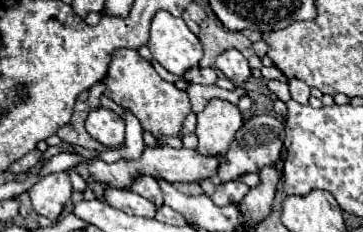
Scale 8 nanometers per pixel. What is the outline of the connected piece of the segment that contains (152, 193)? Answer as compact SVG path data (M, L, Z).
M137 177L135 183L131 185L131 191L139 193L141 197L145 197L153 203L163 203L163 193L159 189L159 183L153 177Z

